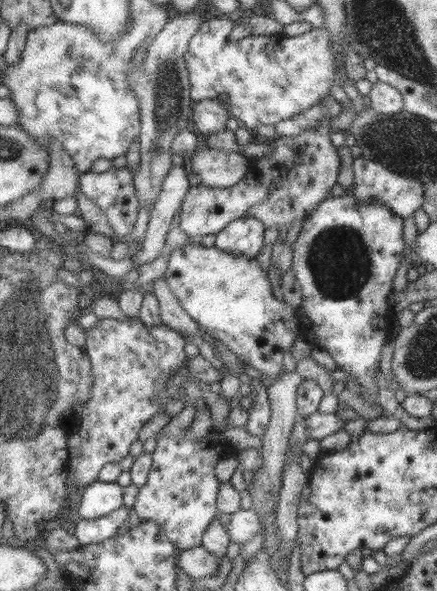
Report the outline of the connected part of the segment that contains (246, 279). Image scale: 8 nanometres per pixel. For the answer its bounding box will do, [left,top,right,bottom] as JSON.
[163,240,299,379]

